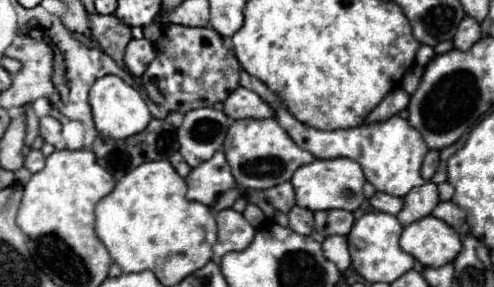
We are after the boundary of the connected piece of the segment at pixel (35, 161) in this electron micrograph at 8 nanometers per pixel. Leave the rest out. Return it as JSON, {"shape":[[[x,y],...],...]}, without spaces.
{"shape":[[[31,150],[27,156],[25,156],[25,168],[35,174],[39,170],[43,170],[45,166],[45,156],[41,154],[41,150]]]}

